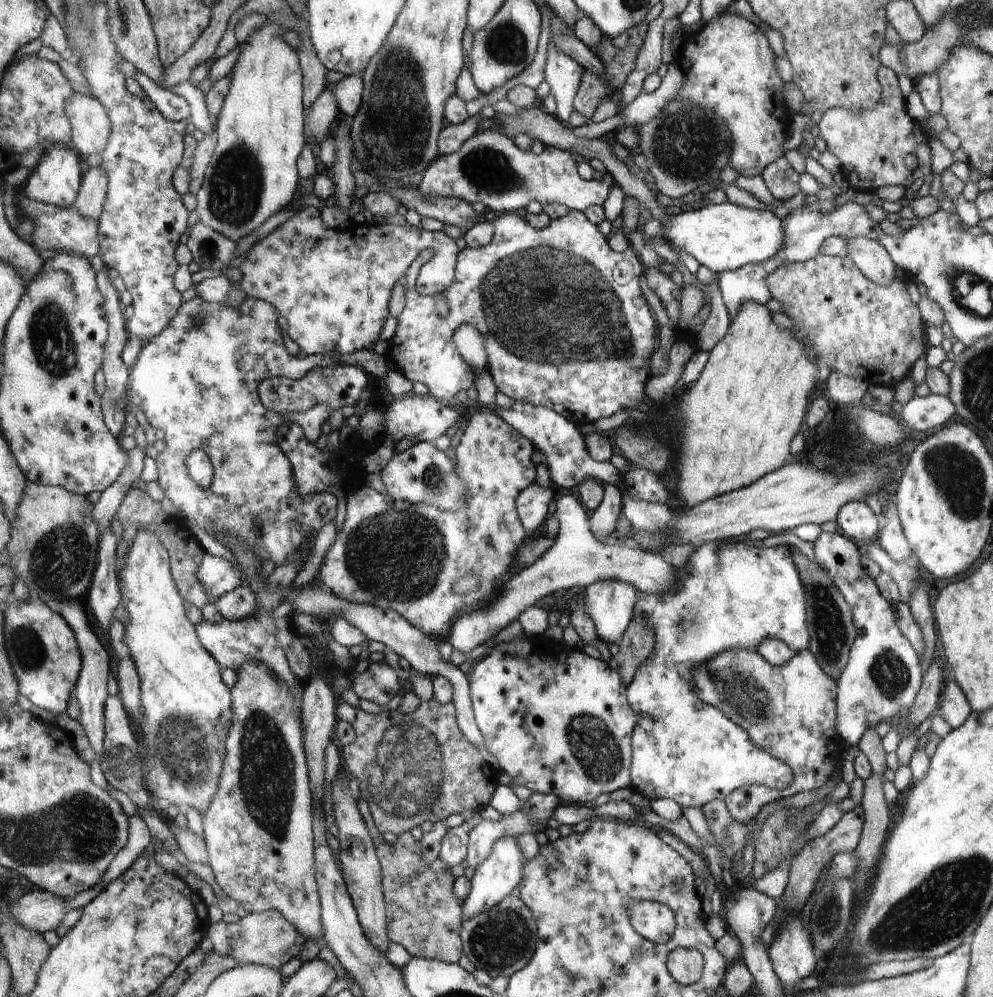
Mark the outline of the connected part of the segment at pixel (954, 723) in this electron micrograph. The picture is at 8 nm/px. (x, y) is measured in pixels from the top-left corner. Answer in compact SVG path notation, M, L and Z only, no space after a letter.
M948 680L942 688L942 700L939 703L937 713L950 724L952 729L962 726L966 719L973 711L970 704L968 704L964 691L958 686L954 680Z

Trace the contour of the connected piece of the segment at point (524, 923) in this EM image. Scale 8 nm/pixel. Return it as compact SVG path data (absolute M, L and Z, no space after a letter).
M516 892L506 895L496 907L464 919L460 935L464 954L470 962L475 964L476 969L486 970L493 978L510 978L517 970L524 968L530 962L537 946L535 916L532 916L532 912Z

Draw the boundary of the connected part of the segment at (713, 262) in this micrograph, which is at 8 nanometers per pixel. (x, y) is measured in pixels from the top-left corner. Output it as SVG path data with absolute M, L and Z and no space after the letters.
M729 201L722 204L704 204L704 207L697 211L674 215L673 219L670 220L670 224L664 224L663 227L663 237L670 243L670 246L676 246L678 250L688 252L702 266L717 273L736 271L737 268L744 267L747 264L765 263L767 260L781 254L787 240L785 222L776 213L766 209L753 210L741 207Z

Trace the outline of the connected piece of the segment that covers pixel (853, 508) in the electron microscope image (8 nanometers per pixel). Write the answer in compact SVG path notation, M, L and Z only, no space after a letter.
M864 501L846 503L837 516L837 523L839 532L859 543L872 541L878 534L878 520Z

